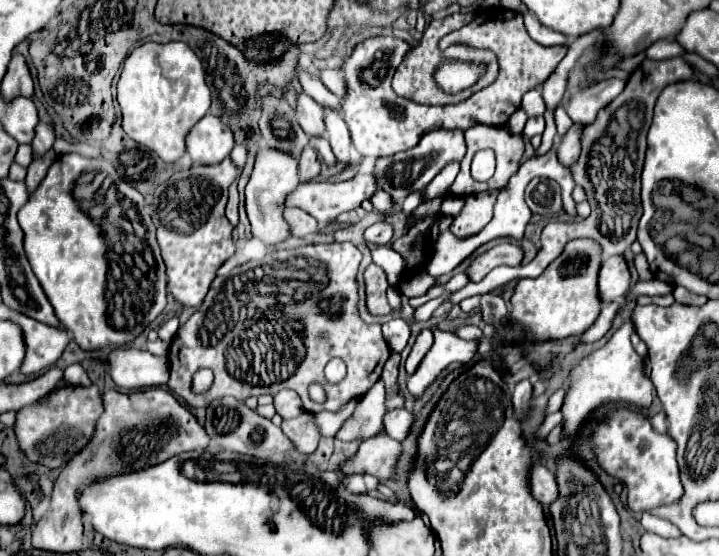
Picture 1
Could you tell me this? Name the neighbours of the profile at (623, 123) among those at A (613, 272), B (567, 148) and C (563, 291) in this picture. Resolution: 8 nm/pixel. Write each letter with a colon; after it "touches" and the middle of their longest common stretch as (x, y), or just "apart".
A: touches (613, 254)
B: touches (580, 147)
C: touches (561, 252)

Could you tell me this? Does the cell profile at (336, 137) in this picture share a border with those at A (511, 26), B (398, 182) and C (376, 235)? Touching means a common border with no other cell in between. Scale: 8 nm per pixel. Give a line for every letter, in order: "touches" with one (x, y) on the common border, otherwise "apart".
A: touches (347, 128)
B: apart
C: apart

